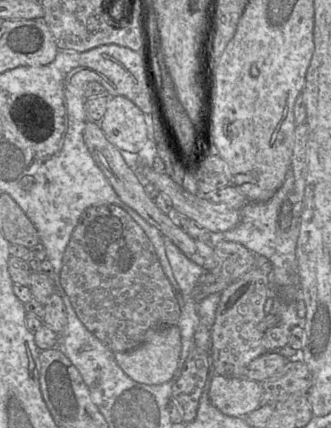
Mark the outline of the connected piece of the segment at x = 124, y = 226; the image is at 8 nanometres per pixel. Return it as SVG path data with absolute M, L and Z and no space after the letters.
M114 204L92 206L81 214L64 252L60 284L81 322L114 353L136 349L149 330L178 325L180 319L181 307L153 244L138 223Z

